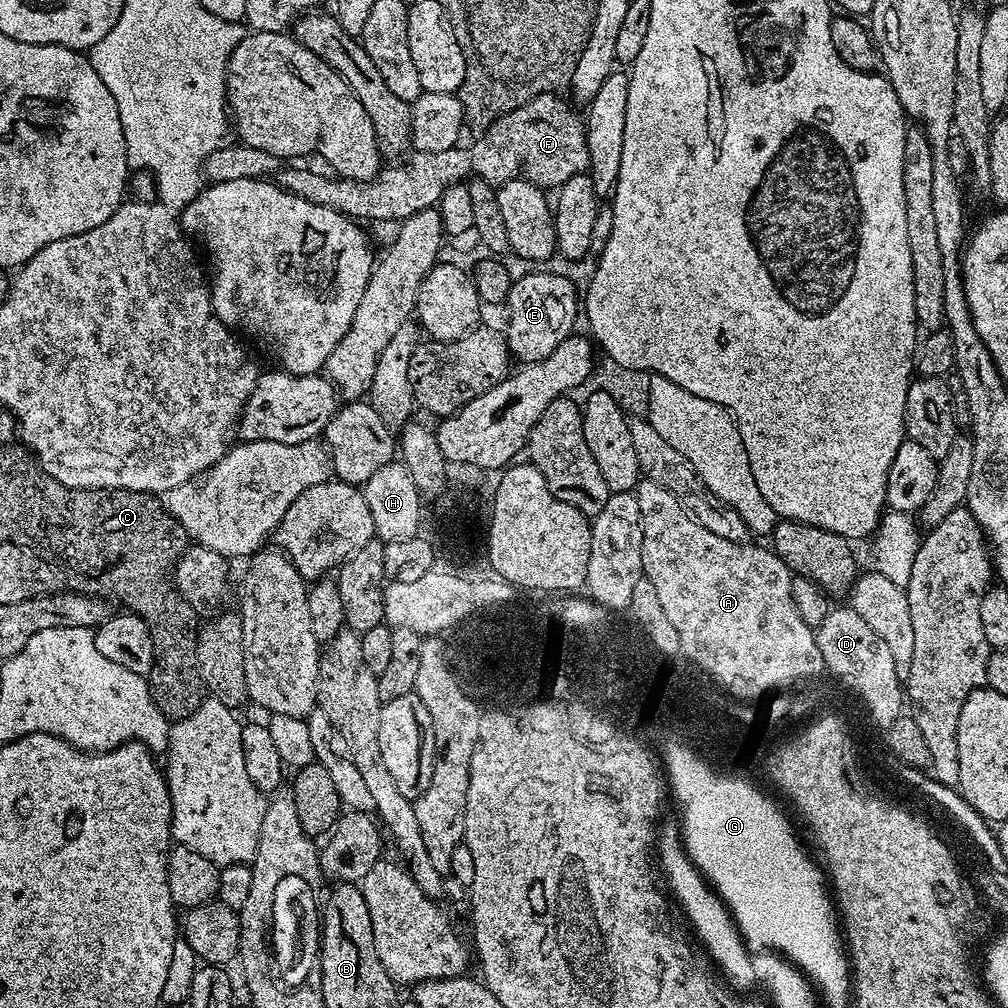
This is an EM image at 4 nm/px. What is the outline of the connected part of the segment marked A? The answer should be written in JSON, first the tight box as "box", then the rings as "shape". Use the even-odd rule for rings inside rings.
{"box":[634,479,824,702],"shape":[[[641,479],[640,483],[634,489],[635,496],[638,500],[639,509],[641,510],[641,526],[642,526],[642,548],[641,548],[641,570],[643,579],[650,582],[650,586],[654,590],[654,594],[658,598],[658,606],[662,610],[662,614],[666,618],[666,622],[670,622],[670,626],[676,632],[676,642],[679,651],[688,660],[696,656],[696,660],[700,661],[709,672],[713,672],[728,684],[728,687],[741,696],[747,698],[749,702],[756,702],[759,696],[767,697],[769,694],[775,693],[777,690],[787,689],[787,684],[792,684],[795,680],[808,680],[816,671],[824,668],[824,659],[818,650],[816,635],[811,627],[808,627],[802,616],[798,612],[798,608],[794,604],[794,598],[791,596],[791,584],[794,577],[792,571],[777,558],[776,553],[771,547],[764,546],[759,548],[753,542],[745,542],[735,544],[724,538],[718,538],[716,534],[710,534],[710,530],[703,528],[693,516],[689,516],[684,511],[684,507],[678,502],[678,498],[674,498],[672,494],[667,492],[662,486],[658,486],[654,482]]]}

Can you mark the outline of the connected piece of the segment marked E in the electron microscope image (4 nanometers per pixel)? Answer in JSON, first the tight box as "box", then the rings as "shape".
{"box":[506,270,578,364],"shape":[[[537,270],[525,276],[517,275],[512,281],[512,289],[506,297],[508,308],[508,332],[506,343],[509,353],[524,364],[534,364],[544,360],[560,345],[567,336],[573,335],[578,320],[577,285],[565,276]]]}

